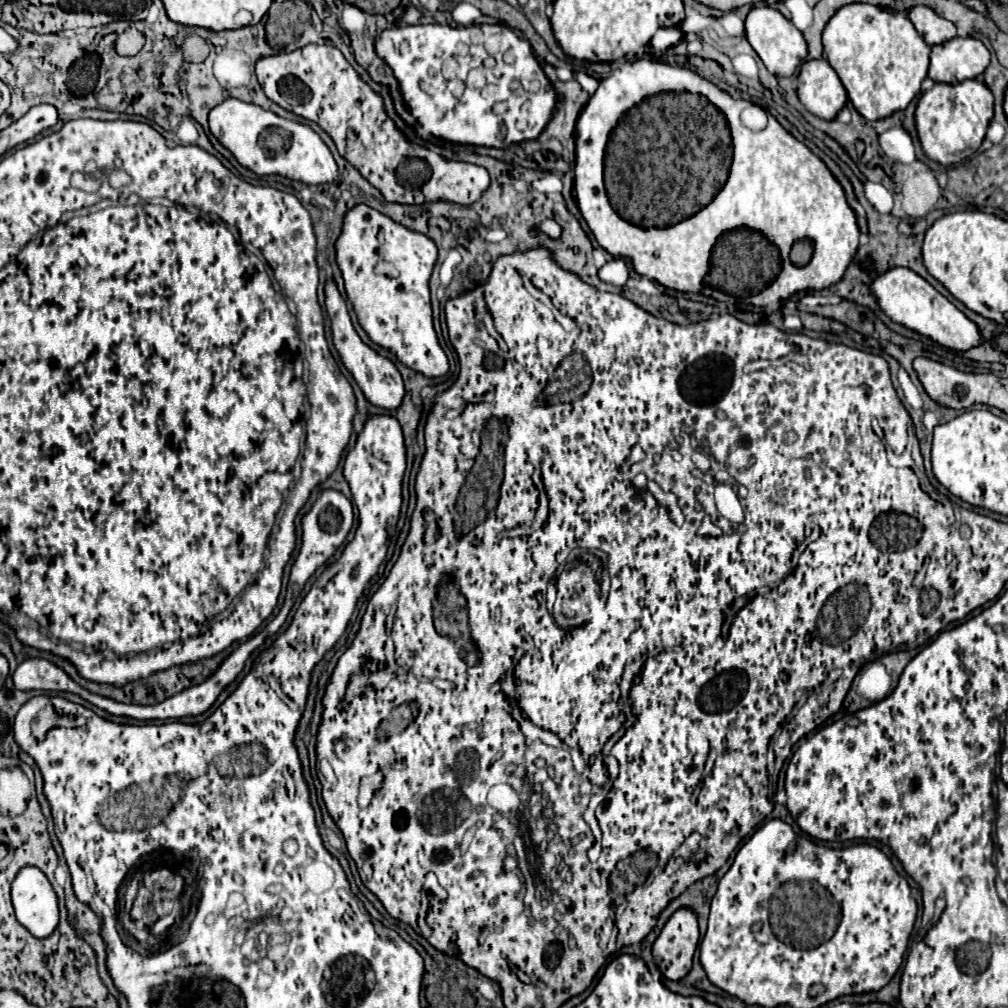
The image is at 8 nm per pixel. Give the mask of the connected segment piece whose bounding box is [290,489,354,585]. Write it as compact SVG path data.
M324 489L318 499L314 501L314 505L310 507L310 511L302 517L302 545L300 551L292 563L292 571L290 571L290 581L296 585L304 585L308 581L308 577L320 567L324 565L334 551L342 545L342 541L346 539L350 527L354 521L354 513L352 513L352 503L334 489Z

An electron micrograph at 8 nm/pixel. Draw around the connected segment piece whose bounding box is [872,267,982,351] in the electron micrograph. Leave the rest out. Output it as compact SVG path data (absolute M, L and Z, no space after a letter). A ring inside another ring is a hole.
M898 267L898 269L886 271L884 275L874 279L872 291L878 297L878 305L886 311L890 319L894 319L896 323L902 323L908 329L918 331L920 335L926 335L938 341L940 345L948 349L966 351L982 343L976 323L972 323L960 309L956 309L944 295L940 295L926 279L916 275L912 269Z

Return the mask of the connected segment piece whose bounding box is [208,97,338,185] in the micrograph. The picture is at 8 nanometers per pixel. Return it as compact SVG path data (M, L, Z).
M230 97L210 111L208 123L212 135L236 157L242 167L254 171L256 175L284 175L308 185L332 183L338 175L330 149L312 127L282 119L254 103Z

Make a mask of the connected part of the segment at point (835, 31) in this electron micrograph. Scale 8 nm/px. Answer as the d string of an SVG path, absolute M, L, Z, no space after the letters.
M870 3L842 5L826 23L822 43L826 61L838 73L856 111L868 121L906 109L918 95L920 83L928 73L930 45L920 39L912 21L904 13L886 7Z

